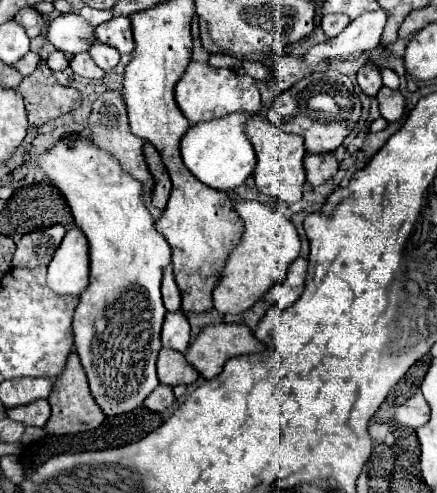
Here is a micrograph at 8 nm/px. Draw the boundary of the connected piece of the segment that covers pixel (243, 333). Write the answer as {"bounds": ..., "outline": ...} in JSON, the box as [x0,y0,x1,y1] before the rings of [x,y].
{"bounds":[186,324,264,380],"outline":[[[210,324],[200,330],[190,344],[186,358],[206,378],[212,380],[232,356],[264,352],[264,344],[256,340],[252,330],[244,324]]]}

